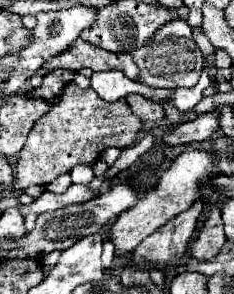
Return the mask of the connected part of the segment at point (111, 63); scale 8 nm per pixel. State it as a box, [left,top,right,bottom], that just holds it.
[41,39,137,79]

